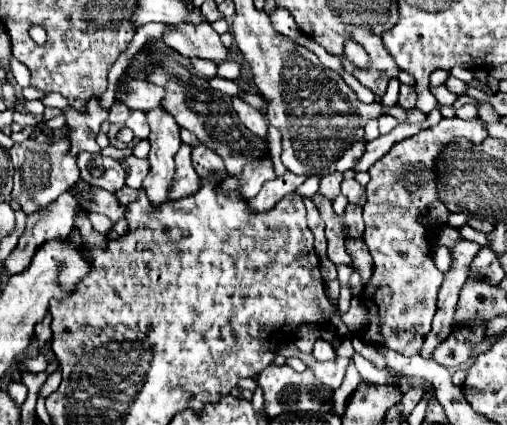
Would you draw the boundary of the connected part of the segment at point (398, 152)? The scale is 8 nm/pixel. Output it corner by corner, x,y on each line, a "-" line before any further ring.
446,118
438,126
424,130
412,138
396,142
392,150
370,166
370,182
366,186
368,202
364,206
364,242
374,258
374,274
364,288
368,298
370,326
364,340
368,344
382,344
386,348
410,357
418,354
426,332
436,312
436,294
444,274
432,262
430,234
422,226
422,218
428,212
428,204
436,200
436,176
434,160
440,154
440,146
458,136
470,138
480,144
488,130
482,122
466,122
460,118

